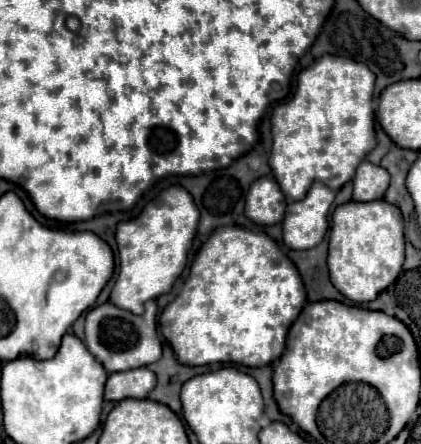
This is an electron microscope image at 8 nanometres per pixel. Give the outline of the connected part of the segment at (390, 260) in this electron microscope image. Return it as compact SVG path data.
M387 200L373 202L347 202L335 208L331 216L331 234L329 234L329 274L331 282L349 298L351 302L369 302L381 290L385 290L401 272L405 260L405 236L403 236L403 216L401 210Z

